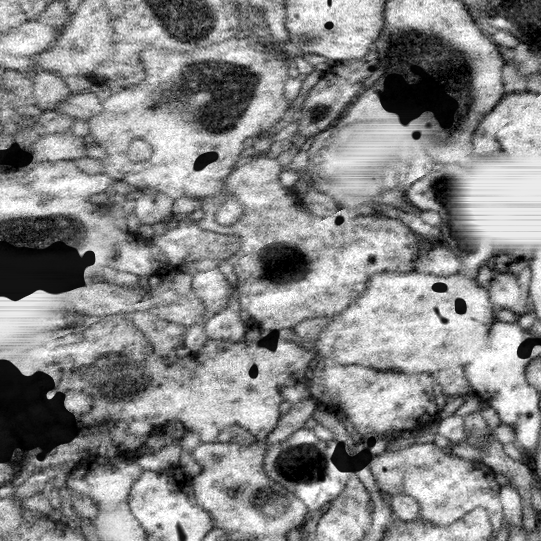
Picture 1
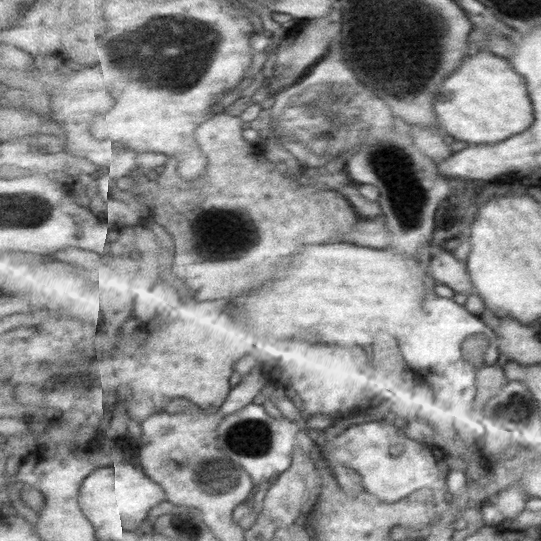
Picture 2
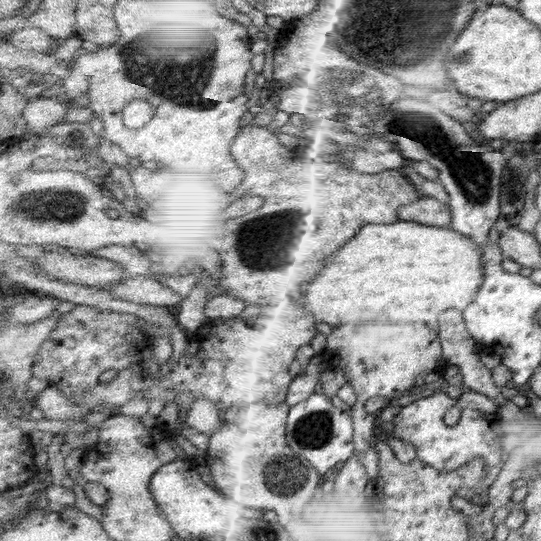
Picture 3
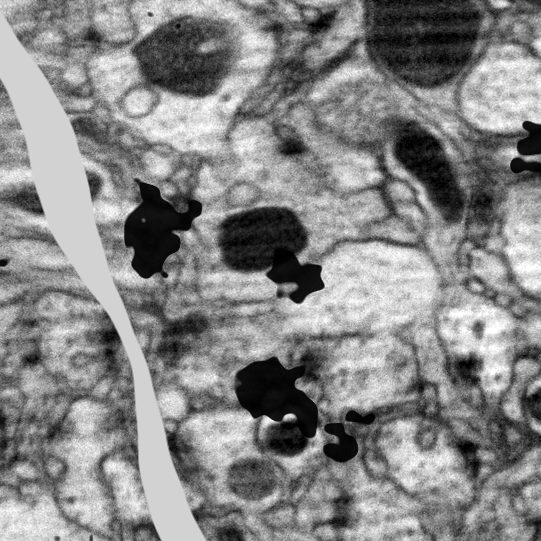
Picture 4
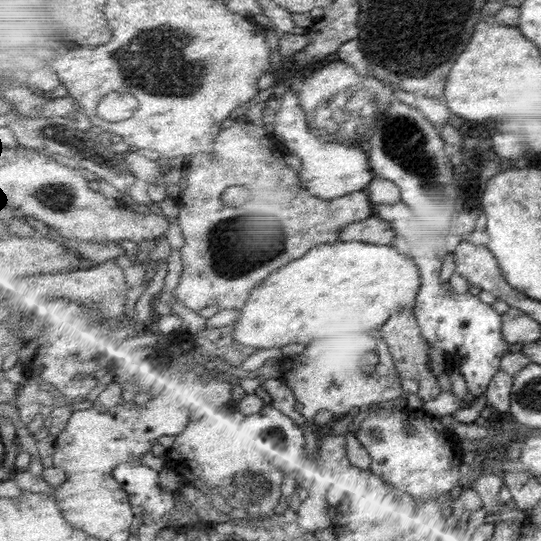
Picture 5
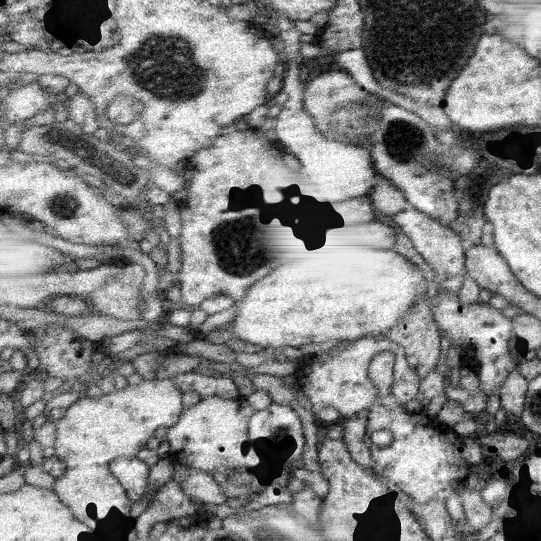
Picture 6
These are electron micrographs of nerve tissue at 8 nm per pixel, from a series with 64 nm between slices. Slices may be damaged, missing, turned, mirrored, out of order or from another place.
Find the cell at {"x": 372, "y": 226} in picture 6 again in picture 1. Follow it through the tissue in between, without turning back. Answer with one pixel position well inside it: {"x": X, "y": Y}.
{"x": 442, "y": 260}

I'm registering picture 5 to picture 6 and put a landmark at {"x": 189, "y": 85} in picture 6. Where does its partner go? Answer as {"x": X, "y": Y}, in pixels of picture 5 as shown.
{"x": 181, "y": 81}

